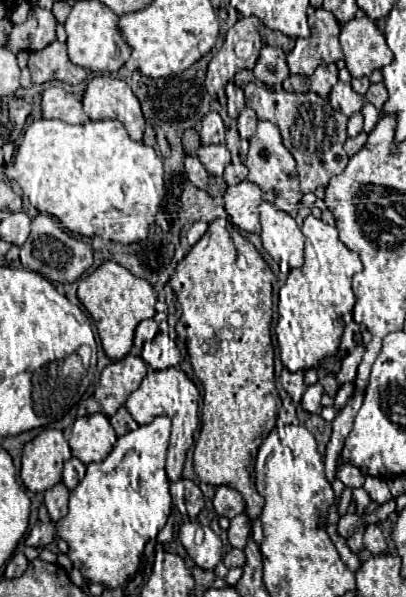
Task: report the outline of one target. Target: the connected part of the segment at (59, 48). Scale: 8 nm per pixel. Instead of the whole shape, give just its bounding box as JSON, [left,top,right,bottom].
[29,41,87,85]

